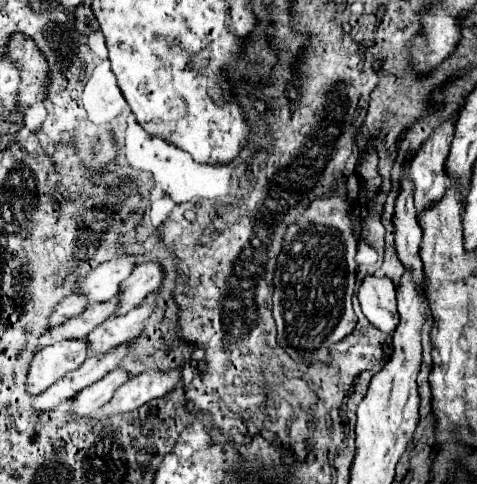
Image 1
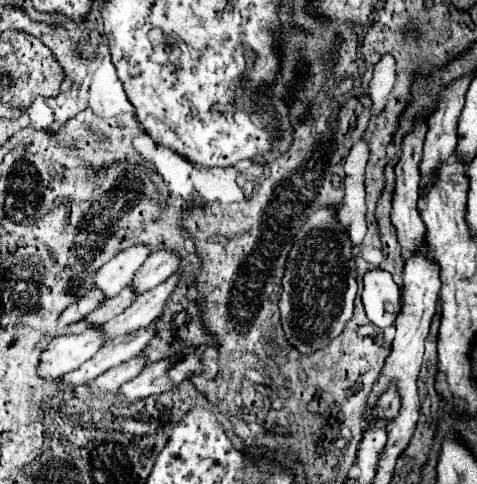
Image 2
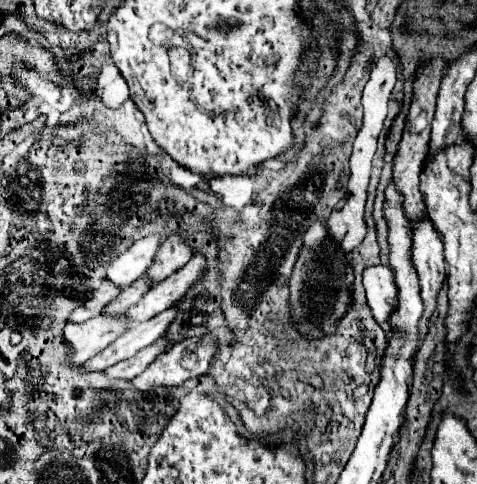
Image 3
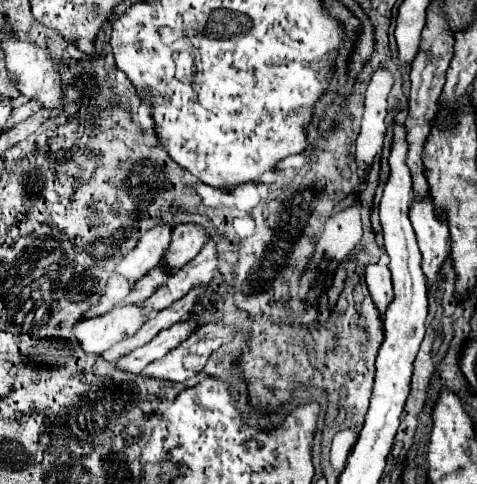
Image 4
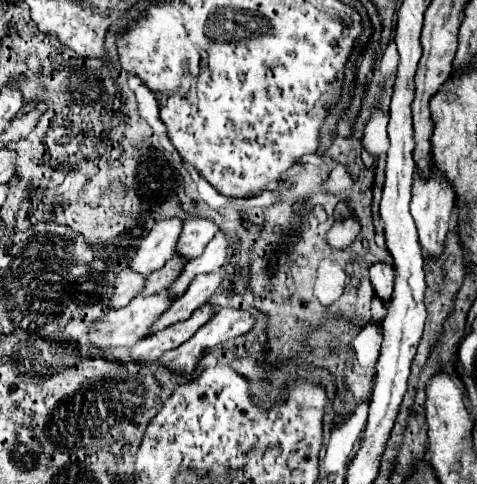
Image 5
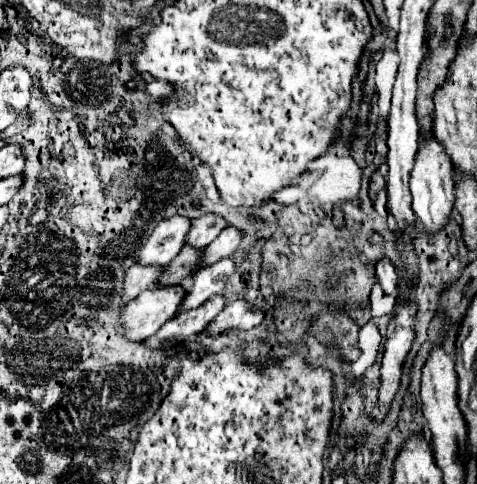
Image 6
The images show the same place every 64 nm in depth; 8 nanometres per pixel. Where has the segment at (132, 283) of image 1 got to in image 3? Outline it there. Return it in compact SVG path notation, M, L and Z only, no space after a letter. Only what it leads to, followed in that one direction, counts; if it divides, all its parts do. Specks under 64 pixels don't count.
M170 236L162 242L162 246L156 252L156 262L146 272L148 284L158 284L166 280L170 274L174 274L178 268L182 268L192 256L192 248L186 244L184 236Z

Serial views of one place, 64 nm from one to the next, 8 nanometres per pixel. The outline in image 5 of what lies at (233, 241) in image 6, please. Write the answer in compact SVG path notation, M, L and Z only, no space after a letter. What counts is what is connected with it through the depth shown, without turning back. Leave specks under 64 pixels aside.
M218 232L210 242L208 246L204 248L202 256L190 260L186 266L184 266L184 272L180 272L180 276L172 282L172 288L166 290L168 298L176 300L178 296L182 296L188 288L188 284L198 276L198 274L208 274L208 272L216 272L224 266L224 260L226 260L226 252L228 252L228 240L222 232Z

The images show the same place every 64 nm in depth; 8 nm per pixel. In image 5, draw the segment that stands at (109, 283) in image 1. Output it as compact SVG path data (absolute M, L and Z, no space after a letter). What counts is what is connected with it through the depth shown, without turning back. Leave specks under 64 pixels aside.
M178 218L156 222L140 242L134 258L128 260L128 268L142 276L154 272L156 268L162 268L164 262L174 256L180 230L182 222Z

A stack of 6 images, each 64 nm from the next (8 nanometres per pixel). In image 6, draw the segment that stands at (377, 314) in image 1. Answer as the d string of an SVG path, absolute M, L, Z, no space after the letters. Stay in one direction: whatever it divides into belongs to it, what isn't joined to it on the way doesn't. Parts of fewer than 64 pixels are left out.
M384 258L384 260L376 262L374 270L376 270L376 280L382 286L384 294L396 296L398 294L398 274L396 274L396 268L392 266L392 262Z

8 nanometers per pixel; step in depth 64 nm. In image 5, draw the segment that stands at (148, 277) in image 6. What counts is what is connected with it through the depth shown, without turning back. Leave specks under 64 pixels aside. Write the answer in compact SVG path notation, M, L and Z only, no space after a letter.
M124 268L116 280L114 280L114 292L110 296L110 302L108 302L108 308L110 310L116 310L116 308L122 308L126 306L134 296L140 294L144 286L144 276L142 274L136 274L128 268Z

